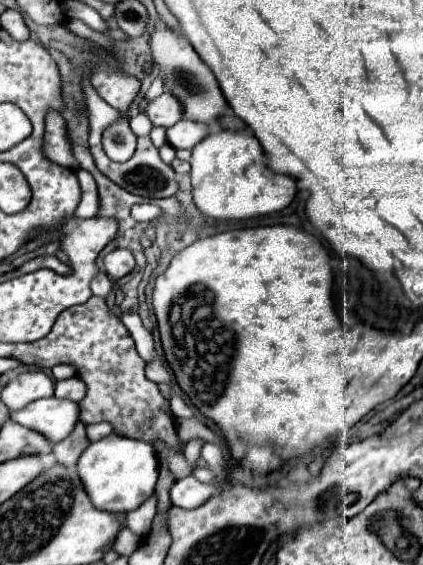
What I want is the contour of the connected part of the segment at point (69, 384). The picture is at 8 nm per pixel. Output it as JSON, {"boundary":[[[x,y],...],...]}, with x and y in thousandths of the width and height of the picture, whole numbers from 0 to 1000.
{"boundary":[[[170,665],[156,673],[132,673],[132,694],[128,694],[132,704],[161,704],[170,712],[189,712],[199,697],[203,697],[203,680],[194,669]]]}

